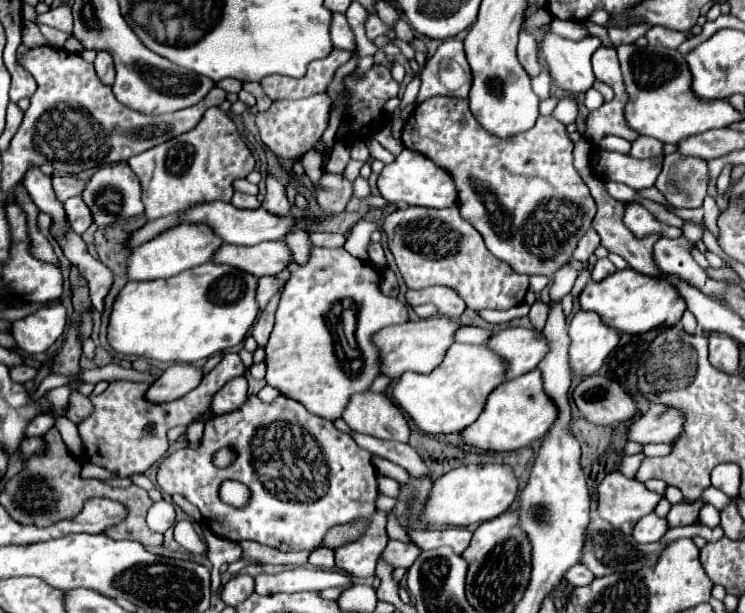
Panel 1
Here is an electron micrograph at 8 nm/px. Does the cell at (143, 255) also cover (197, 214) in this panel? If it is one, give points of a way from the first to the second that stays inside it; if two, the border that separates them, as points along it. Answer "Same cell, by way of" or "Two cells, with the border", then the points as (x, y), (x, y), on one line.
Two cells, with the border (130, 250), (153, 240), (156, 236), (172, 228), (176, 228), (176, 226), (186, 224), (205, 225), (223, 243)

